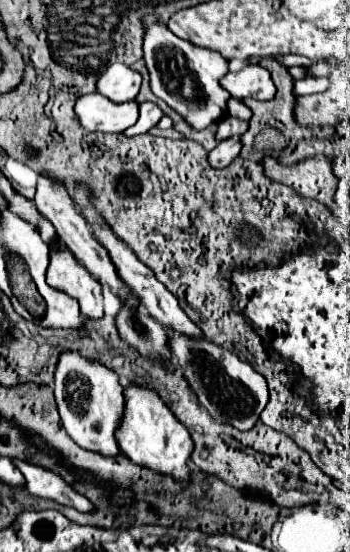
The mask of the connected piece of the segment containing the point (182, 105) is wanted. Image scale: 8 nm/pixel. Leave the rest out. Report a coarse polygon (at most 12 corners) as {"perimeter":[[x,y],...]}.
{"perimeter":[[147,17],[151,91],[201,131],[225,117],[217,51]]}

